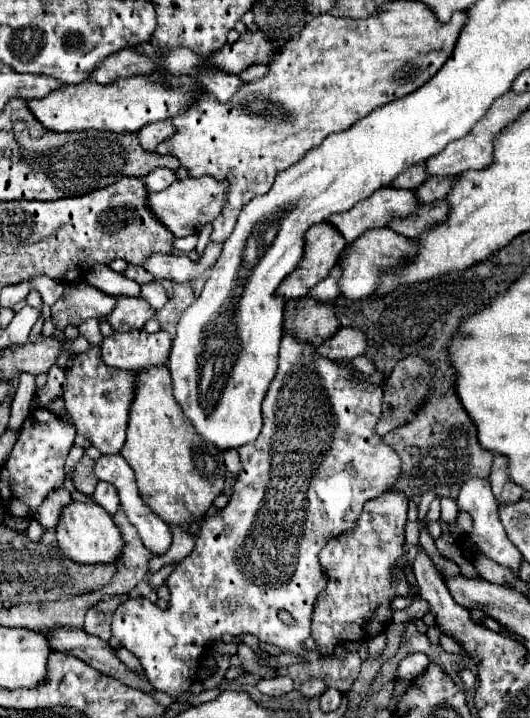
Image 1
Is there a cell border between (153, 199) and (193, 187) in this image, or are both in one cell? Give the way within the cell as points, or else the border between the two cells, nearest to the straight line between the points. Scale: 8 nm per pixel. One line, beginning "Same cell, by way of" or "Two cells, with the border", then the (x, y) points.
Same cell, by way of (183, 203)

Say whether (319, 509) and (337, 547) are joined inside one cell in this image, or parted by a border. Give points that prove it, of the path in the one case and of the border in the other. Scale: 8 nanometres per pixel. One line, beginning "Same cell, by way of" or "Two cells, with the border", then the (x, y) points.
Two cells, with the border (327, 586), (328, 575), (320, 562), (319, 553), (332, 538), (342, 535), (344, 532), (349, 532), (354, 528), (358, 518), (362, 515), (363, 509)

